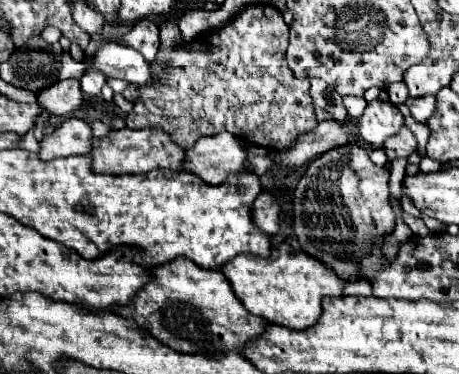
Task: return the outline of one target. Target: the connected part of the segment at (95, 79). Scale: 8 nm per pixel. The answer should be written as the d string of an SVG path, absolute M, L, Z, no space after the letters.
M88 69L84 73L84 77L80 79L80 83L82 83L82 91L86 95L94 97L94 95L100 95L100 89L106 83L106 77L104 77L104 73L98 73L96 69Z

